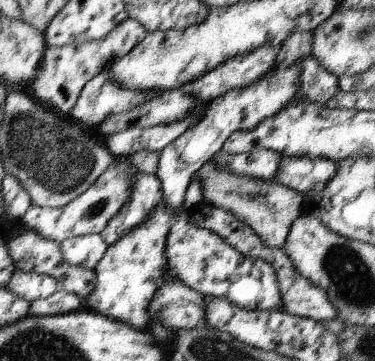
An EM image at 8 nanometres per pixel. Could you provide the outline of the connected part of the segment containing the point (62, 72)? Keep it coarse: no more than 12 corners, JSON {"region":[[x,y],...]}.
{"region":[[128,16],[102,38],[46,46],[29,90],[68,115],[84,85],[147,33]]}

